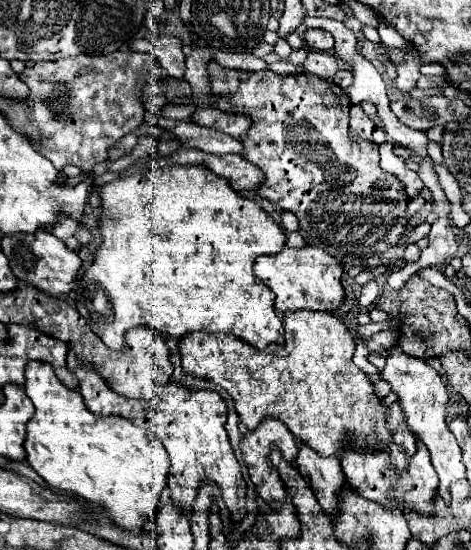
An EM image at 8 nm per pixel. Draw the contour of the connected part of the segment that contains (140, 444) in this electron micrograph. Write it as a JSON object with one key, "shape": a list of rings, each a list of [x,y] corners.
{"shape":[[[30,361],[26,365],[26,395],[32,399],[36,413],[26,423],[26,461],[36,469],[36,473],[58,491],[68,491],[74,495],[80,495],[88,499],[90,503],[102,505],[108,509],[108,515],[122,525],[124,529],[130,529],[134,533],[140,533],[144,527],[142,515],[154,517],[158,511],[158,499],[162,489],[166,487],[168,479],[168,453],[160,445],[158,437],[150,437],[146,429],[134,425],[130,419],[124,419],[120,415],[94,415],[82,395],[58,381],[54,375],[54,369],[50,363],[44,361]]]}

